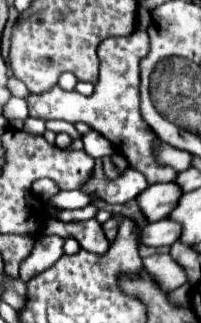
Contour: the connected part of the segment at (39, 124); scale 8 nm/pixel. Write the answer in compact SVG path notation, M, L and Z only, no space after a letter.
M28 117L24 121L23 130L33 135L43 135L46 130L45 121L38 118Z

